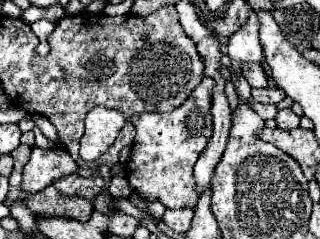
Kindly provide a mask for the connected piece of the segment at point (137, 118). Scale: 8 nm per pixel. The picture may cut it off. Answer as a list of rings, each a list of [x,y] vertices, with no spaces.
[[[204,77],[200,87],[184,101],[178,109],[170,113],[140,113],[132,115],[130,123],[136,127],[136,139],[132,145],[130,159],[124,165],[124,175],[128,185],[144,201],[160,201],[166,207],[190,207],[194,209],[200,195],[196,193],[194,163],[204,151],[212,135],[212,79]]]

